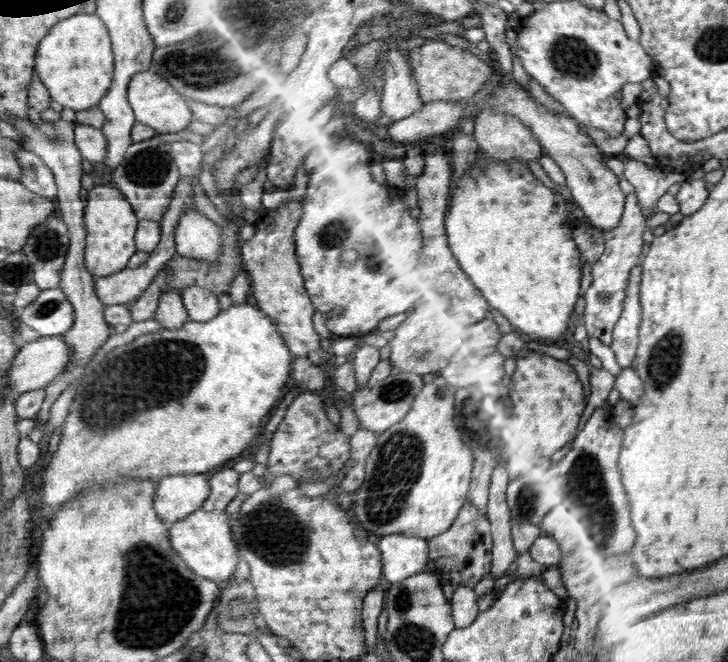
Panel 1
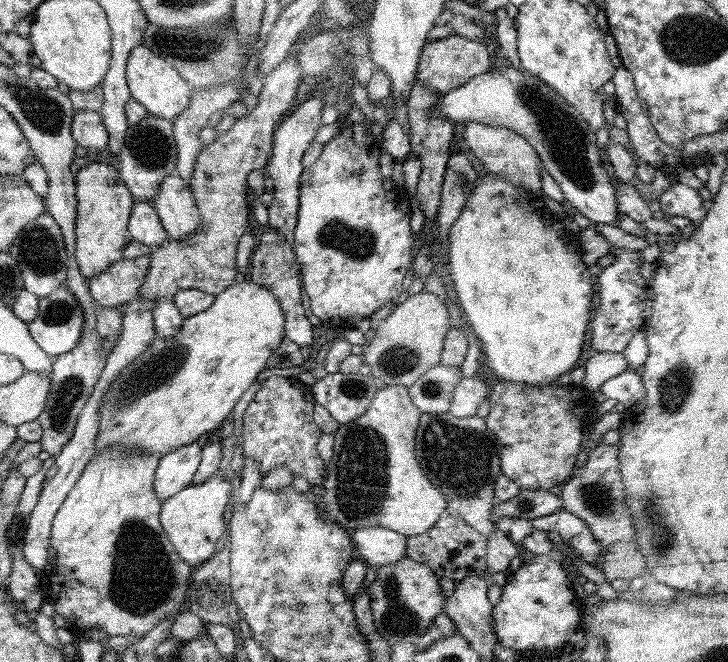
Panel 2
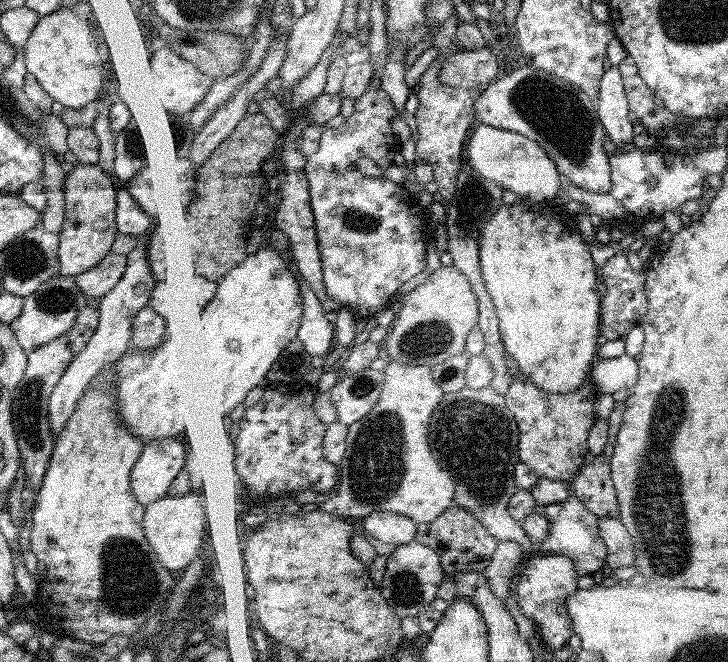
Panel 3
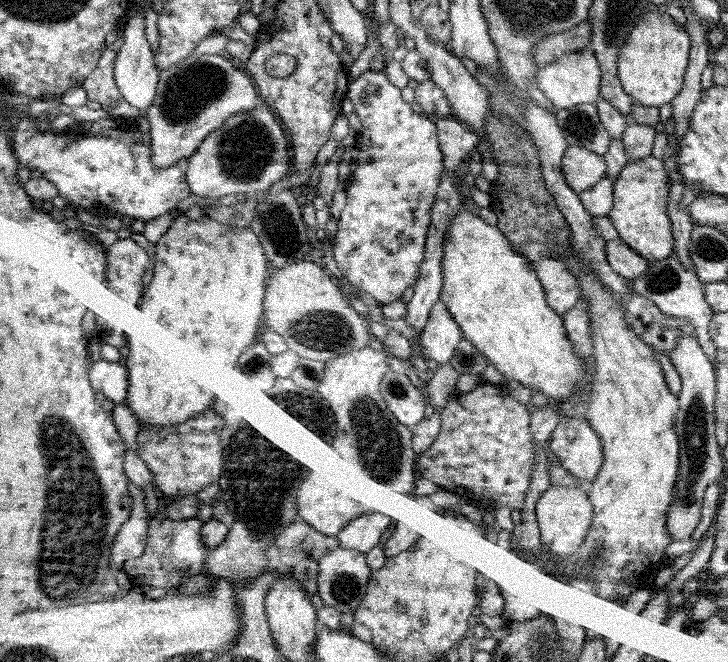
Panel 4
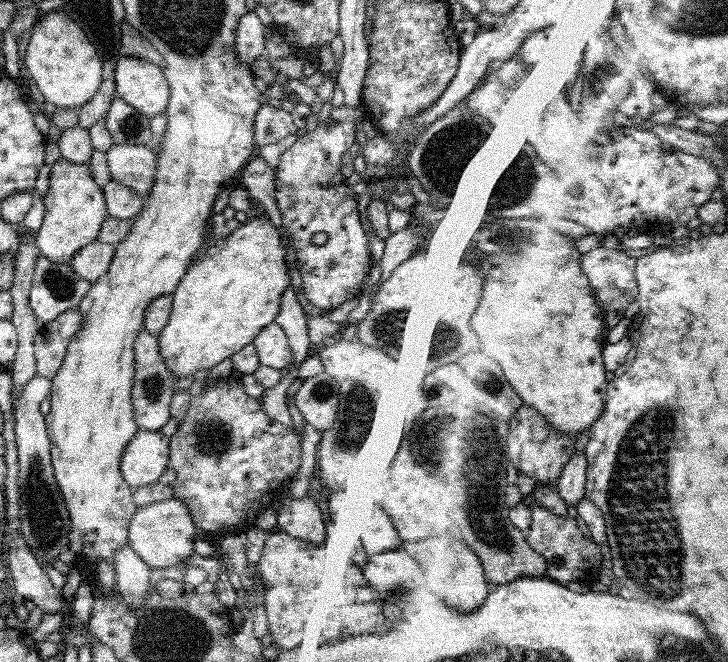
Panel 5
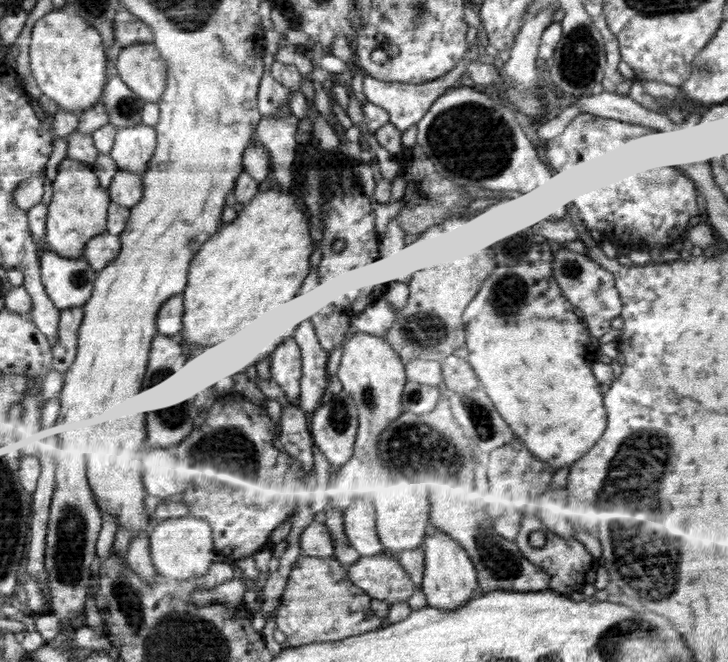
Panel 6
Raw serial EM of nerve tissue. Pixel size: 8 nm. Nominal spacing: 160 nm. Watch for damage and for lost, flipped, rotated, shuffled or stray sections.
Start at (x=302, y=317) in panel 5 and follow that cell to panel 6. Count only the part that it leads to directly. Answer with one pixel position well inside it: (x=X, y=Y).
(x=314, y=361)

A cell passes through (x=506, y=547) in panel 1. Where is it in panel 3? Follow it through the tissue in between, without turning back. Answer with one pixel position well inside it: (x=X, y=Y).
(x=508, y=556)

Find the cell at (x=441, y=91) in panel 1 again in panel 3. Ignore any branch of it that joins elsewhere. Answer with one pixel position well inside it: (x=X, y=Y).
(x=474, y=69)

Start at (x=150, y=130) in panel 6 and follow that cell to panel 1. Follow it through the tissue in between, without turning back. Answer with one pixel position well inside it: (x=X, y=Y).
(x=198, y=238)

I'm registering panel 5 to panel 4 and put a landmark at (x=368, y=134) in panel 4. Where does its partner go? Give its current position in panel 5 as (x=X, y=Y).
(x=344, y=159)

